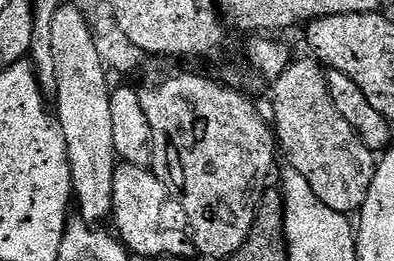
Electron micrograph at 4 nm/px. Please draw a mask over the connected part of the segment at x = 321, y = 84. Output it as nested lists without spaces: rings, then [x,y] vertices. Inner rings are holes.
[[[295,59],[272,82],[272,127],[276,144],[281,155],[282,152],[286,155],[285,163],[304,174],[316,198],[320,198],[328,210],[354,214],[362,209],[368,190],[372,190],[376,156],[364,146],[364,142],[360,142],[356,130],[344,122],[336,106],[332,106],[323,65],[317,59],[309,59]]]

